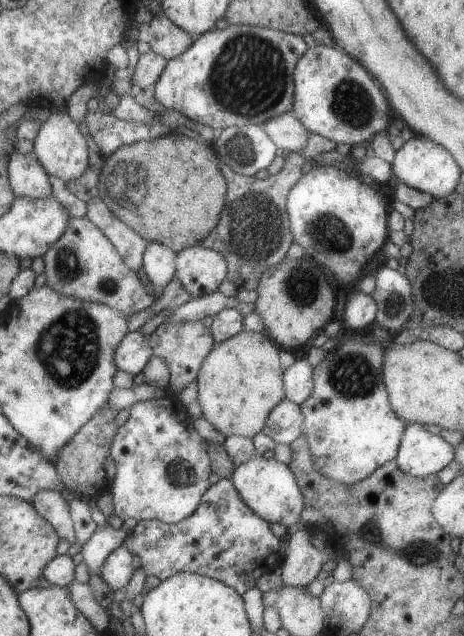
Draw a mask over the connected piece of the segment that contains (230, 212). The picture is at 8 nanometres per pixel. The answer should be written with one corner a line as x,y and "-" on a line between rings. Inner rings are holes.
310,133
308,144
302,150
286,154
282,171
269,175
265,180
259,180
256,176
240,176
230,166
220,164
220,170
228,180
226,206
220,224
199,244
216,250
226,260
227,278
235,284
238,291
257,291
266,268
278,266
286,259
286,252
294,242
286,209
288,194
302,178
302,165
305,162
315,162
320,156
336,151
336,148
337,145
332,140

